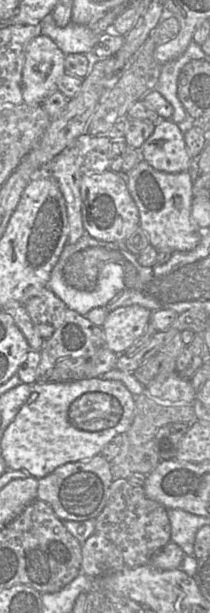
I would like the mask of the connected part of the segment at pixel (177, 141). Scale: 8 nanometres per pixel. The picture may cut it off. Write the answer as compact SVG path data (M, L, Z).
M170 119L156 123L153 134L143 143L139 152L143 161L167 173L186 172L192 161L183 131Z

